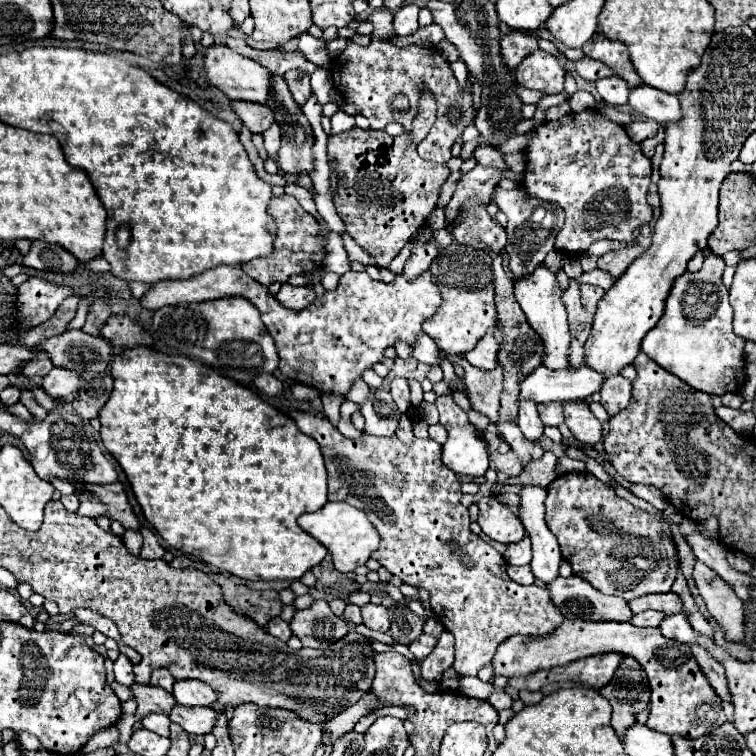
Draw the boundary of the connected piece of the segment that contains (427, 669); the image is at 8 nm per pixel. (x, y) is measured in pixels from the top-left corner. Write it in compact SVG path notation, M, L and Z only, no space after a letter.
M445 630L439 636L439 642L437 642L435 650L431 652L431 656L427 660L423 660L423 664L421 664L421 676L425 680L435 680L437 674L451 668L451 664L453 664L453 644L455 644L453 636Z

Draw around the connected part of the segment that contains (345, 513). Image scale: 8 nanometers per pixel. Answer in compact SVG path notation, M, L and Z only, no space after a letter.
M327 502L321 510L313 514L303 514L297 520L297 524L301 526L303 532L319 540L329 550L329 554L333 556L335 568L343 574L353 572L357 566L367 564L371 552L379 548L379 534L375 526L367 520L367 514L347 502Z

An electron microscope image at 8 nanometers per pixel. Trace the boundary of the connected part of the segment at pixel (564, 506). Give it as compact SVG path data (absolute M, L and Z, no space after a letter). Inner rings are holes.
M567 472L555 478L547 492L547 526L557 536L561 556L571 564L575 576L581 576L603 594L617 594L625 600L671 592L679 558L673 542L661 538L655 516L619 498L589 472ZM653 550L661 552L659 560L643 556Z

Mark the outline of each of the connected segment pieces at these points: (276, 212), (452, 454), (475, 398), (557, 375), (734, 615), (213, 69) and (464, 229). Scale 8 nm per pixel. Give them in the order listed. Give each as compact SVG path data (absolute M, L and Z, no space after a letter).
M287 194L279 198L271 198L267 212L275 218L275 224L277 224L277 234L273 242L275 248L271 256L255 258L247 264L241 264L241 270L263 286L269 286L273 282L285 284L293 274L311 274L321 270L327 250L325 250L325 238L321 236L317 220L311 214L307 214L293 196L287 196Z
M449 386L449 394L439 396L435 402L439 410L439 422L445 426L449 438L443 444L443 464L453 470L455 474L467 474L467 476L483 476L489 470L489 456L487 456L487 444L475 434L475 426L467 420L467 412L463 412L455 402L453 402L453 386Z
M447 356L451 362L457 362L465 368L465 386L469 390L469 400L473 410L485 414L491 424L499 422L499 394L503 386L503 368L482 371L471 366L463 356Z
M539 366L521 382L519 398L533 398L535 402L553 402L553 400L587 400L597 394L603 386L603 376L593 368L563 368L547 370Z
M699 560L695 562L693 580L705 600L707 612L725 632L725 640L747 644L747 638L743 636L743 602L735 596L735 590L727 588L727 584Z
M215 42L205 50L205 76L211 86L219 88L223 94L227 94L233 100L251 100L251 102L265 104L265 100L269 98L271 72L223 44Z
M479 164L471 172L461 176L455 194L453 194L453 198L449 200L449 204L445 208L445 228L451 232L455 242L479 248L487 254L489 252L497 254L497 252L503 250L505 230L501 226L497 226L485 210L487 204L491 202L491 190L495 188L495 184L499 184L499 180L501 180L501 172L497 172L495 168L483 168Z

